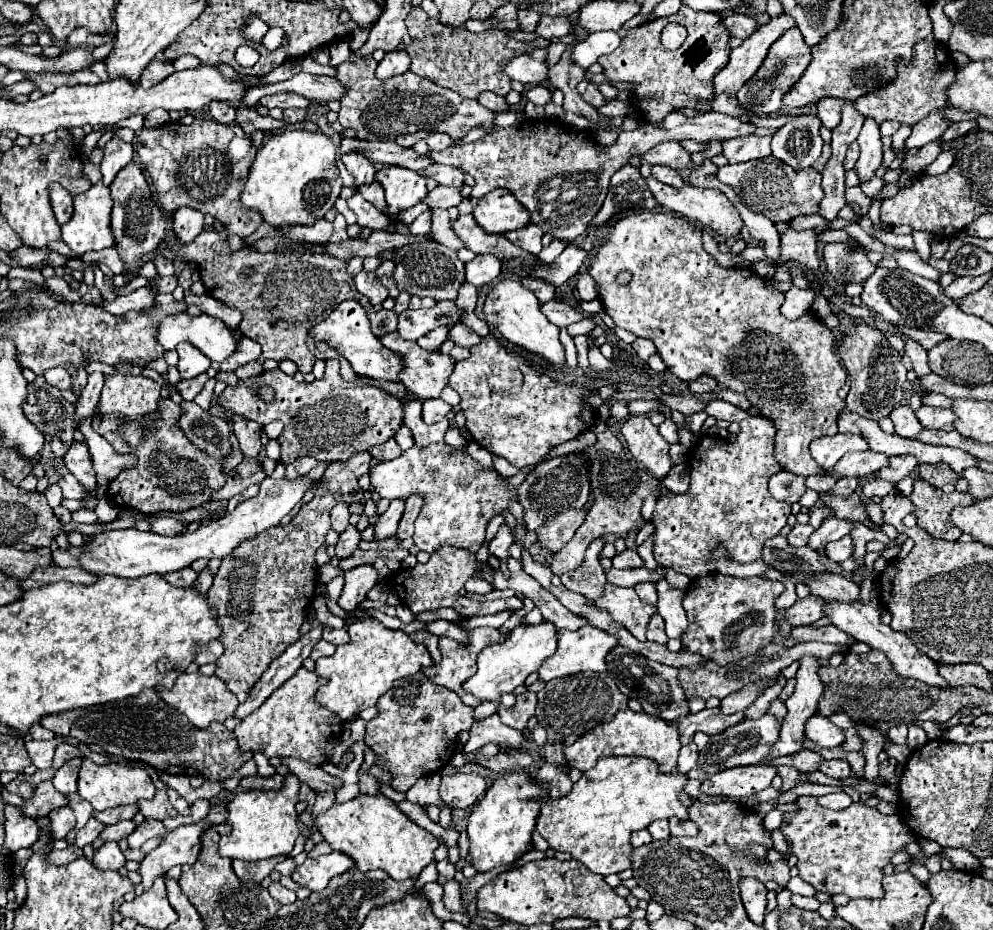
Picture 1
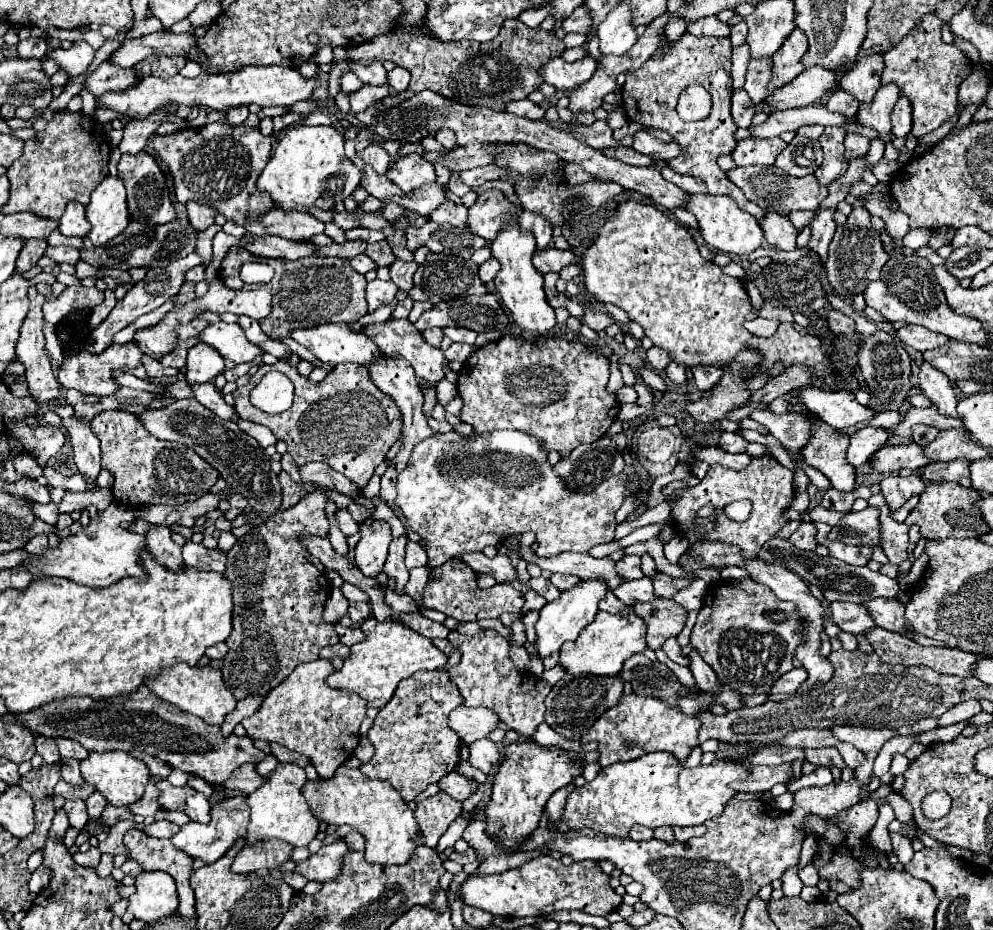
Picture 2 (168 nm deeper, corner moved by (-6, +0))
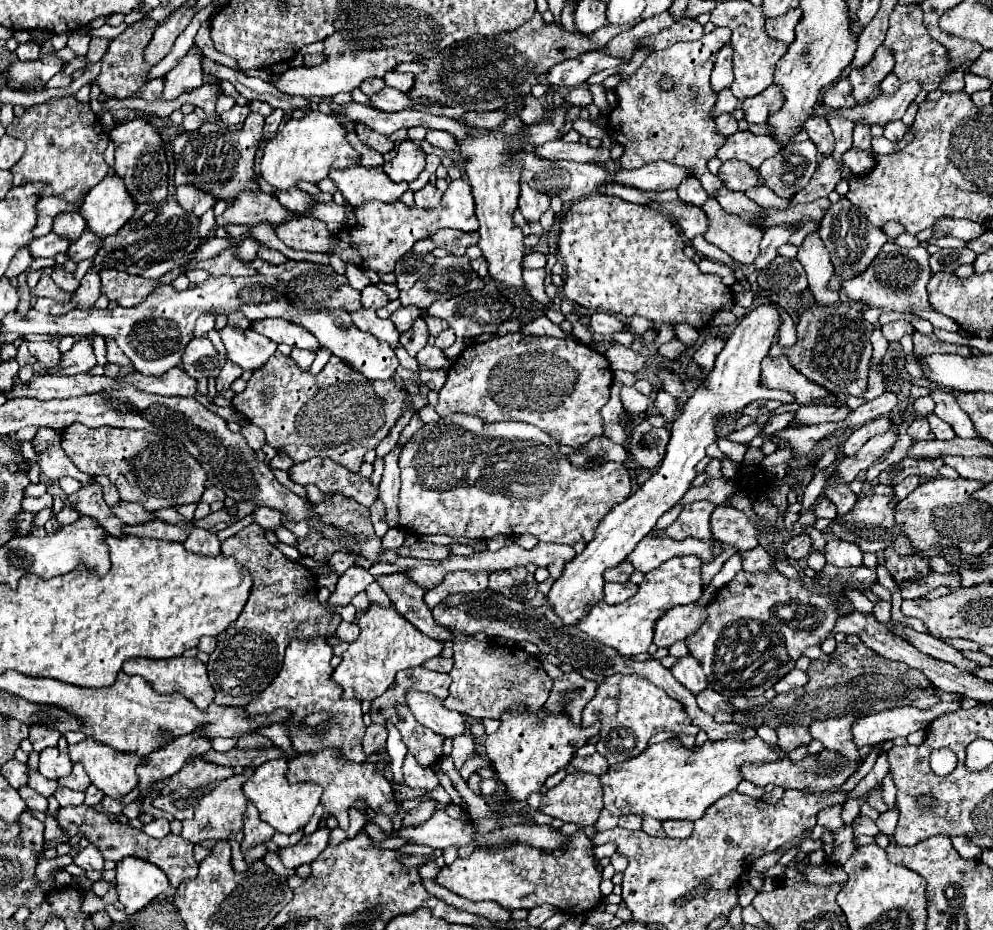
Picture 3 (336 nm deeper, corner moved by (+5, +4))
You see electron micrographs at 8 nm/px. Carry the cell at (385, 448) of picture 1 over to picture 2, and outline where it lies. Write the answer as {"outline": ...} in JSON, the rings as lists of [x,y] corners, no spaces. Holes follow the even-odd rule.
{"outline":[[[390,462],[390,468],[386,470],[386,474],[382,476],[382,490],[380,490],[380,500],[386,502],[390,508],[396,506],[396,470]]]}

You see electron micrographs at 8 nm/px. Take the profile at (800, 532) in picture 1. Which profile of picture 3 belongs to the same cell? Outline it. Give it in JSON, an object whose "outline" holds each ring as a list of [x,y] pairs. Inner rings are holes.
{"outline":[[[799,534],[797,538],[787,538],[781,546],[781,550],[785,552],[785,556],[799,560],[799,558],[807,558],[811,552],[811,538],[809,534]]]}

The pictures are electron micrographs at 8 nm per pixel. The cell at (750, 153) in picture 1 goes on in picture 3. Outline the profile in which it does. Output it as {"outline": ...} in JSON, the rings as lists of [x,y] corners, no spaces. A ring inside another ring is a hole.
{"outline":[[[735,132],[725,140],[721,150],[717,152],[717,158],[721,162],[743,160],[749,166],[759,168],[761,162],[775,156],[779,148],[781,146],[777,146],[777,140],[773,136],[757,136],[751,132]]]}

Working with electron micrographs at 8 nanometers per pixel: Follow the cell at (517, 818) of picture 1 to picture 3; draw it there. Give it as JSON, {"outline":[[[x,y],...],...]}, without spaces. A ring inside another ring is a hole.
{"outline":[[[525,710],[515,714],[507,712],[501,716],[499,730],[485,738],[485,752],[491,760],[491,766],[495,768],[495,778],[505,788],[507,798],[513,802],[523,802],[529,794],[541,792],[545,780],[567,766],[577,748],[595,736],[599,728],[599,722],[595,722],[591,728],[581,728],[565,714],[549,714],[545,710],[539,710],[537,714]]]}

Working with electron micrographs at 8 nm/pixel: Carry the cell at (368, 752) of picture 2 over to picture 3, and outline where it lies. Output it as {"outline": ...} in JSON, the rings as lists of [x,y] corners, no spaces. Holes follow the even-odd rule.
{"outline":[[[371,724],[365,730],[365,736],[361,740],[361,748],[369,756],[369,754],[377,752],[385,744],[385,740],[387,740],[387,728],[381,724]]]}

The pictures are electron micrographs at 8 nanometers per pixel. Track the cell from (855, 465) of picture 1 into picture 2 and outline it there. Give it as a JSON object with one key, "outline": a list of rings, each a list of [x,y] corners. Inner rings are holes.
{"outline":[[[918,444],[908,446],[884,446],[876,452],[876,460],[872,462],[872,468],[890,474],[900,472],[902,468],[922,468],[930,464],[930,458],[924,454],[924,448]]]}

